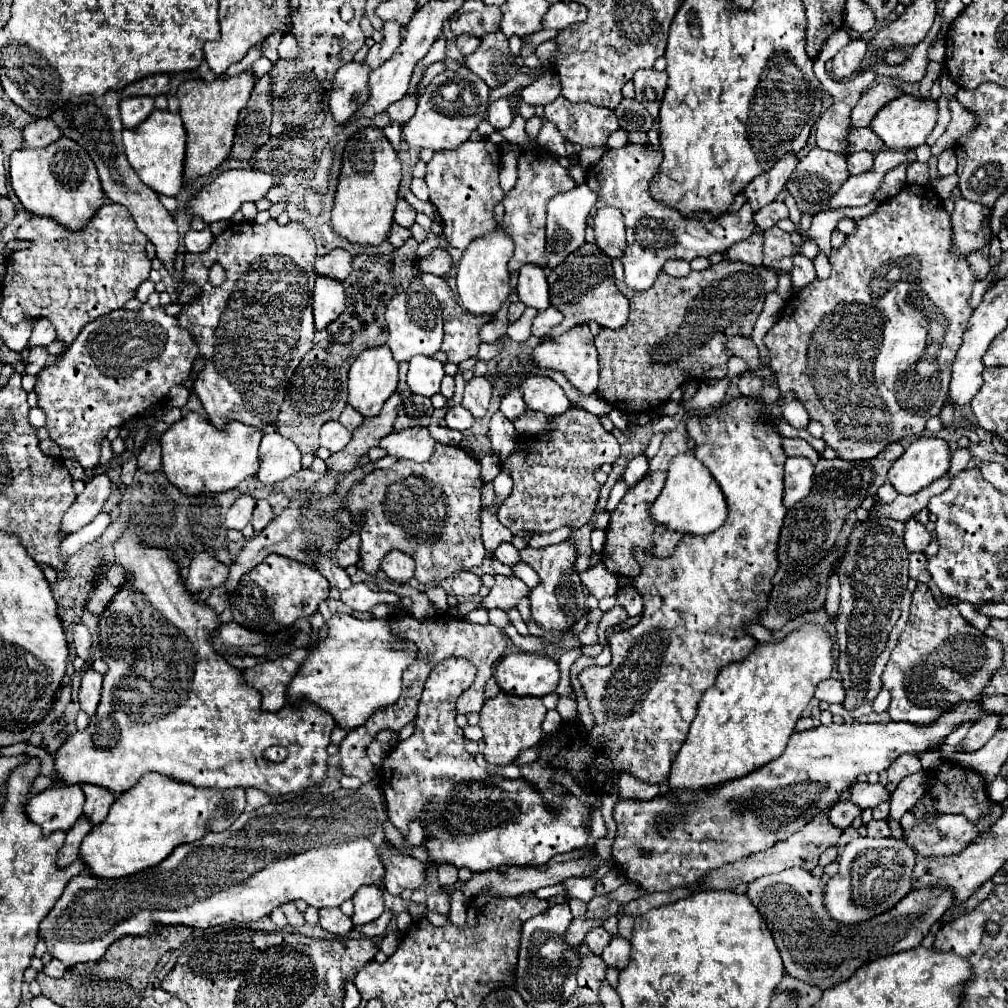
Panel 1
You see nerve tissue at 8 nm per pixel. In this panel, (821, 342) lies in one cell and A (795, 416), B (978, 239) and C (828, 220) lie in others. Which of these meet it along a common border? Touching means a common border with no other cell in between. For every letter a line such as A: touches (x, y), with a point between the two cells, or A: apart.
A: touches (800, 400)
B: touches (950, 240)
C: touches (870, 213)

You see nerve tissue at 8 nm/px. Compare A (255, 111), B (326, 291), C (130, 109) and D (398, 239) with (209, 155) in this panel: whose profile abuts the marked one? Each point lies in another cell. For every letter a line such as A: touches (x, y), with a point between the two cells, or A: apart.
A: touches (238, 117)
B: apart
C: apart
D: apart

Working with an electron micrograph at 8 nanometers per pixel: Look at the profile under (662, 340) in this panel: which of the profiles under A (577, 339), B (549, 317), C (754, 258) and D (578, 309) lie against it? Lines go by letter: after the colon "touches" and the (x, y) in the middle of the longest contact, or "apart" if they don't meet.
A: touches (598, 364)
B: apart
C: touches (743, 262)
D: touches (623, 295)

